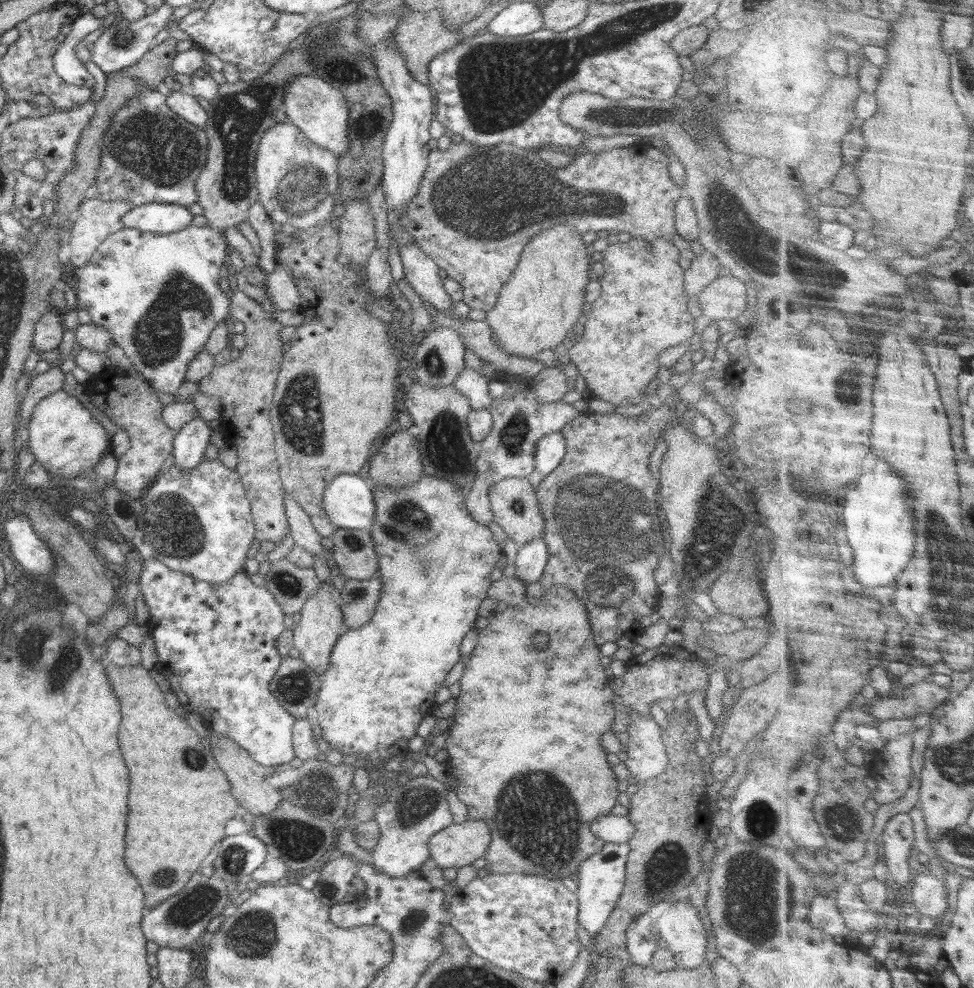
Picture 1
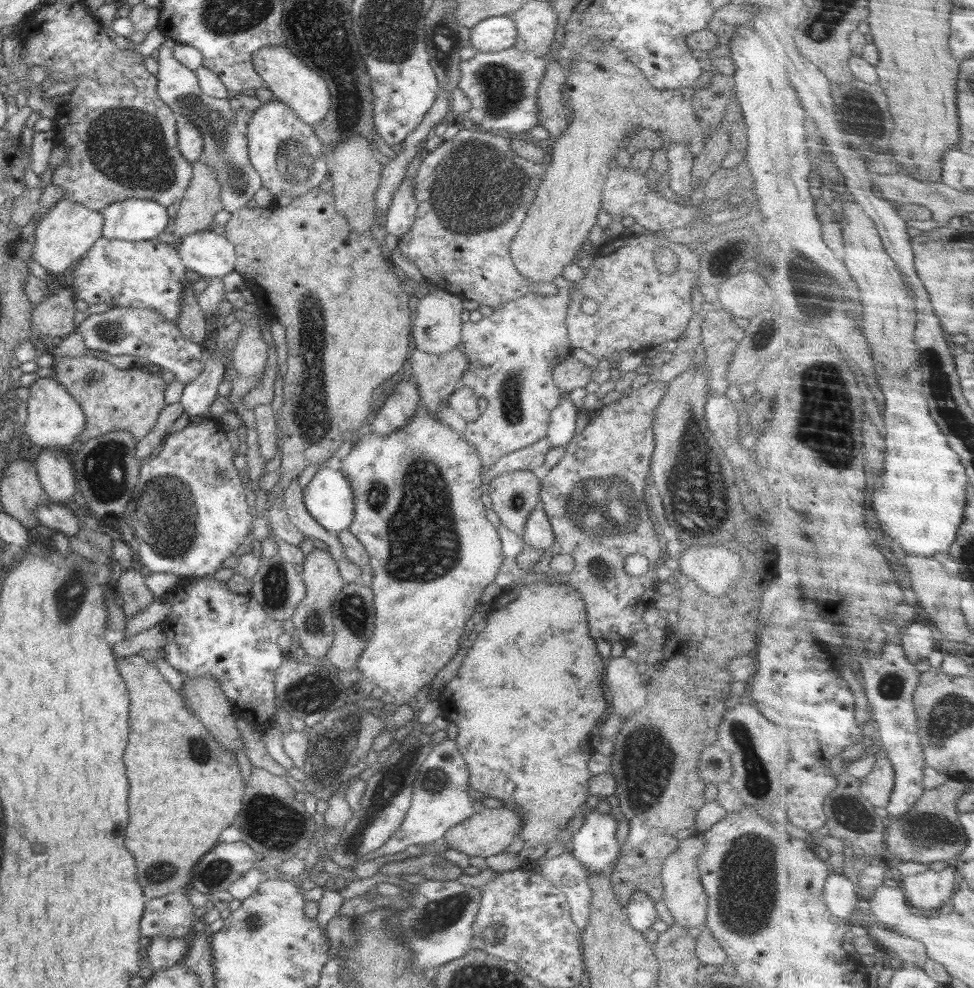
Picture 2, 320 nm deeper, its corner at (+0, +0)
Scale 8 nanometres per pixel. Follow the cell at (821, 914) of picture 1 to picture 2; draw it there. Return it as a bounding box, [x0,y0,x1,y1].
[825,869,864,919]

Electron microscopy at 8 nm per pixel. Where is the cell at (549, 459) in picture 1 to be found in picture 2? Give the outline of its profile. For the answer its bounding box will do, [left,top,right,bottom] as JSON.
[547,392,577,448]

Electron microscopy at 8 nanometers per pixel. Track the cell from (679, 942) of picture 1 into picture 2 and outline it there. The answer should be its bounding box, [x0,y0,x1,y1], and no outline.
[661,833,707,928]

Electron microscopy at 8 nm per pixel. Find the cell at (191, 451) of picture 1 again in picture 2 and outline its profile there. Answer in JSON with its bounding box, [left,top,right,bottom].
[180,351,226,423]

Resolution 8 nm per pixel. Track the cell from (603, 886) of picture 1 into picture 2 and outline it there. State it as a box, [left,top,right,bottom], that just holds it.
[569,810,620,875]

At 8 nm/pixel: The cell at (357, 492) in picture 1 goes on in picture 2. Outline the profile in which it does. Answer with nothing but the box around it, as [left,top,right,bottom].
[303,467,354,530]

